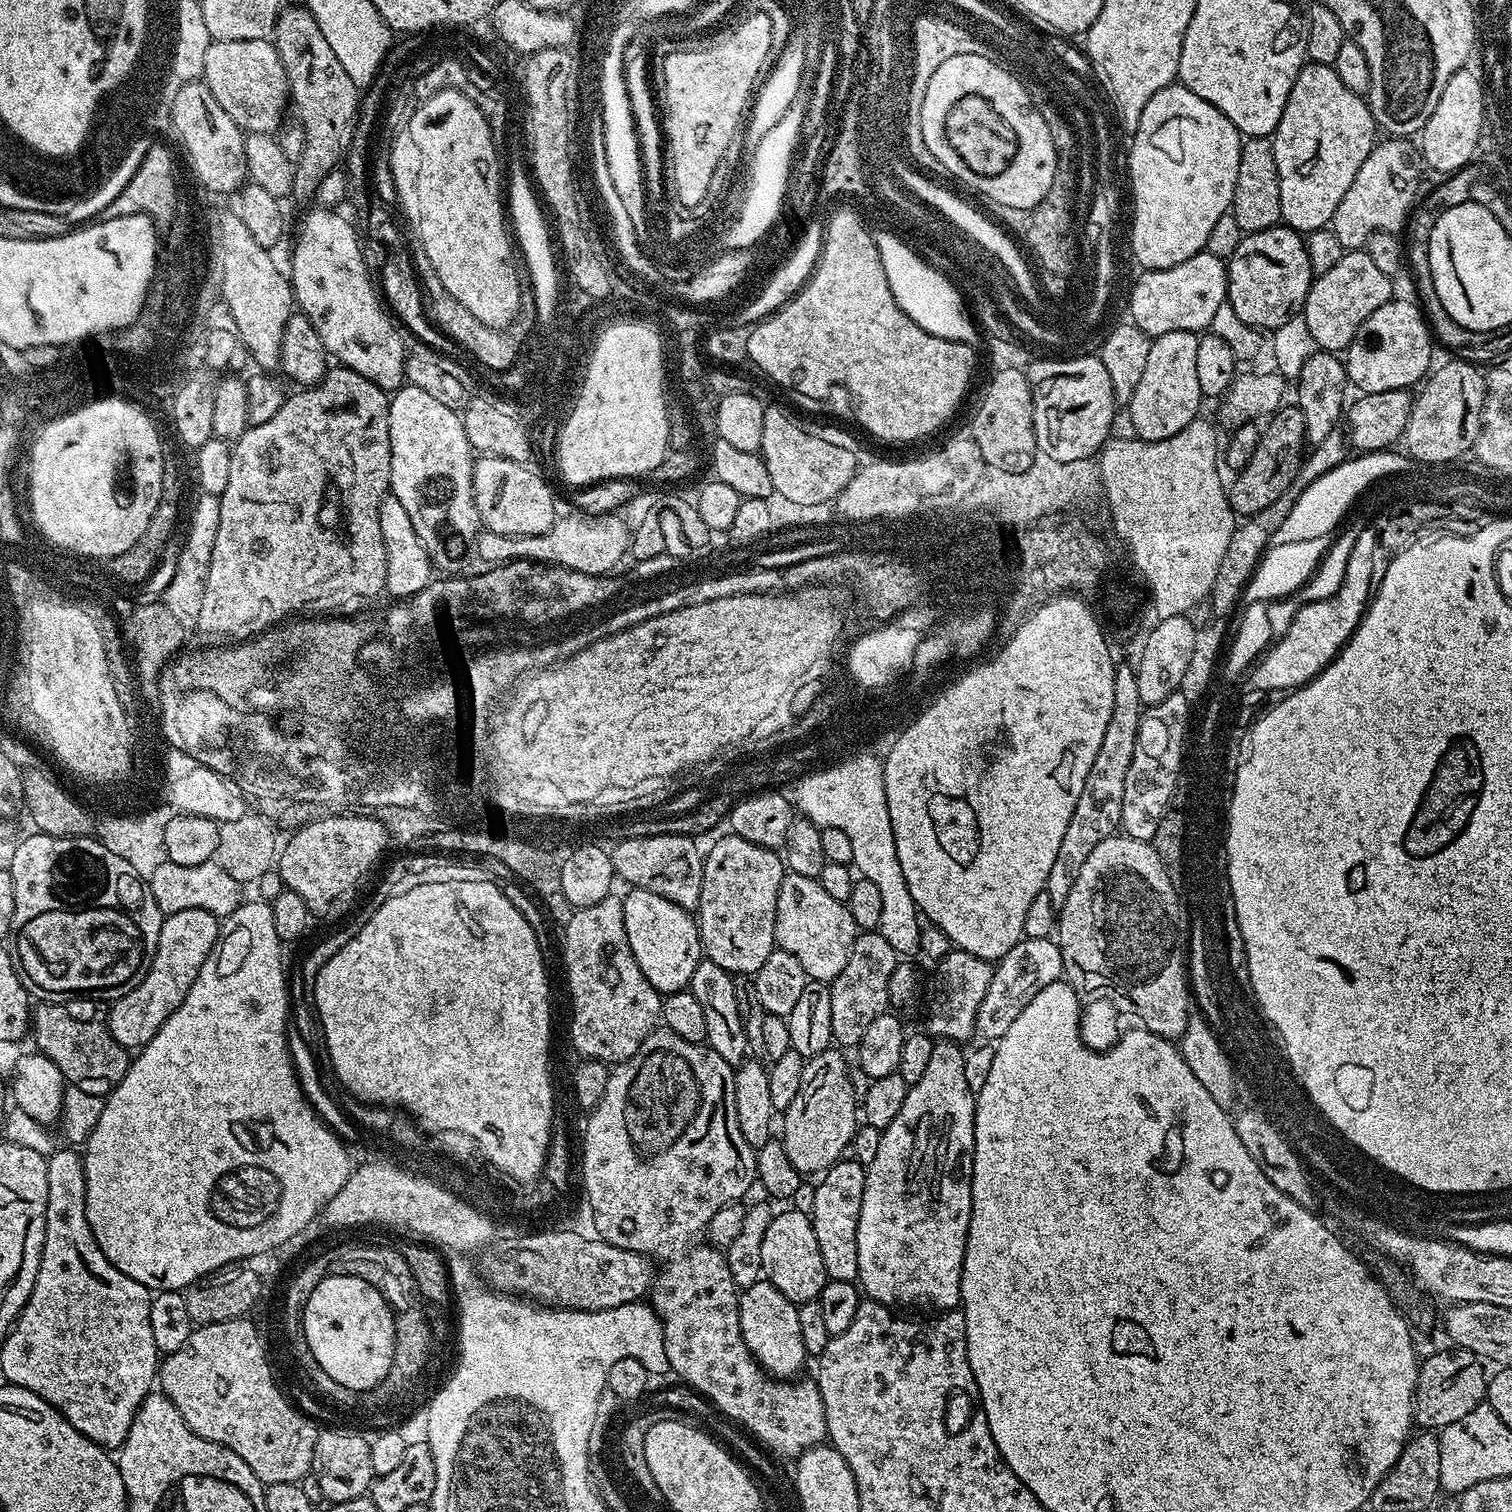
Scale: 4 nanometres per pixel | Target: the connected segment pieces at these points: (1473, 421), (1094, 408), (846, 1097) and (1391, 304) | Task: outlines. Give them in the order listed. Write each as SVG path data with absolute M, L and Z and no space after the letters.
M1452 358L1449 364L1437 367L1423 381L1422 387L1415 393L1410 410L1410 418L1406 422L1406 430L1402 437L1402 444L1408 447L1410 455L1421 465L1444 464L1448 461L1459 460L1475 445L1476 436L1480 432L1480 416L1484 413L1484 389L1486 376L1475 363L1461 358Z
M1069 355L1067 358L1059 359L1038 360L1036 358L1026 368L1032 391L1034 438L1037 449L1050 454L1055 461L1078 462L1079 459L1095 457L1113 435L1112 423L1116 420L1118 405L1114 398L1114 390L1110 386L1110 374L1106 374L1106 366L1102 366L1099 355Z
M831 1046L824 1052L808 1058L802 1070L802 1086L798 1086L798 1094L794 1094L794 1102L790 1102L790 1106L783 1109L784 1136L782 1135L782 1143L786 1150L786 1156L790 1158L790 1162L794 1162L794 1168L802 1174L827 1172L837 1160L849 1151L852 1137L856 1135L858 1101L848 1077L850 1064L844 1061L843 1055L845 1056L843 1051Z
M1388 300L1386 306L1378 306L1378 310L1374 310L1374 314L1362 322L1358 334L1354 334L1346 349L1346 367L1351 387L1360 388L1356 390L1365 393L1411 389L1412 384L1419 385L1433 367L1432 346L1434 337L1419 303Z

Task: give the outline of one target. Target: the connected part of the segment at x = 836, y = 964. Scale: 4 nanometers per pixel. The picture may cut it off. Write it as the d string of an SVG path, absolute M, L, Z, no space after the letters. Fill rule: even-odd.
M791 874L790 882L780 888L776 907L776 946L781 952L794 954L802 962L802 970L809 980L830 982L842 974L846 958L854 946L858 929L847 904L830 898L822 890L819 879L808 874Z

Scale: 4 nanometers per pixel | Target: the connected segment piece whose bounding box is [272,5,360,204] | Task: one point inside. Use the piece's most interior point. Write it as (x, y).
(327, 100)

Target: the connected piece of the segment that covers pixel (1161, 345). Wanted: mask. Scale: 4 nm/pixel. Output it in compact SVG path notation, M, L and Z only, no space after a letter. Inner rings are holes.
M1174 330L1170 334L1162 334L1155 337L1150 346L1150 355L1146 357L1146 367L1142 373L1141 380L1138 381L1138 387L1126 405L1126 412L1132 419L1132 428L1137 437L1141 440L1165 440L1174 438L1178 430L1186 430L1192 420L1201 415L1200 387L1198 386L1198 342L1200 336L1194 332L1183 332Z

